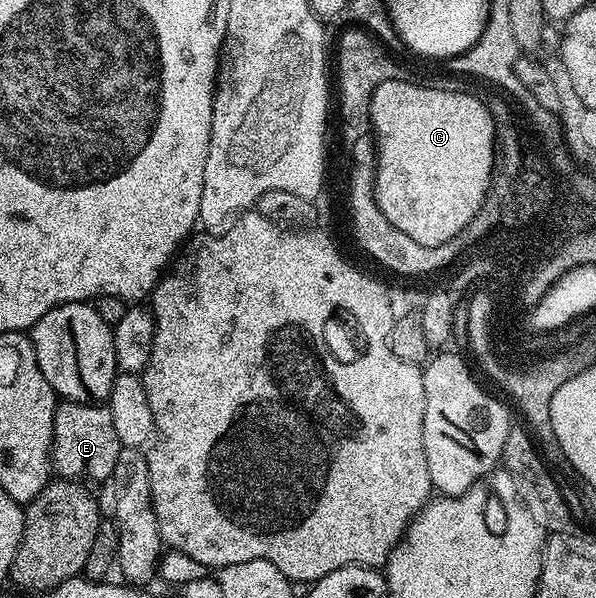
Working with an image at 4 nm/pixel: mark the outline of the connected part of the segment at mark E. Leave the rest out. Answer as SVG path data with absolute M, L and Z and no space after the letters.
M65 400L57 404L52 432L52 467L61 478L85 479L84 477L89 477L92 481L111 482L120 449L118 431L114 431L114 419L110 415L107 404Z

